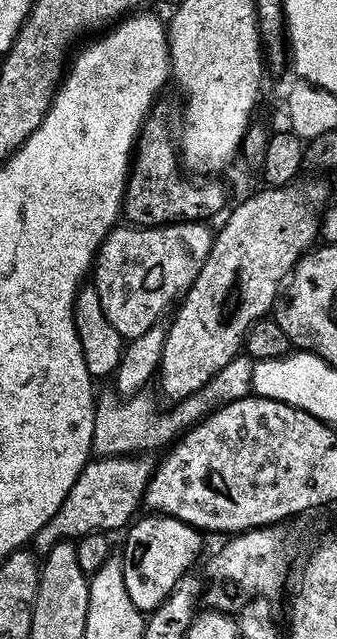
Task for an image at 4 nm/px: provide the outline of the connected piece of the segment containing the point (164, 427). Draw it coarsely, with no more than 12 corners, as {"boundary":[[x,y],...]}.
{"boundary":[[235,357],[204,389],[159,413],[143,391],[100,396],[92,450],[146,454],[216,403],[252,392],[252,358]]}

